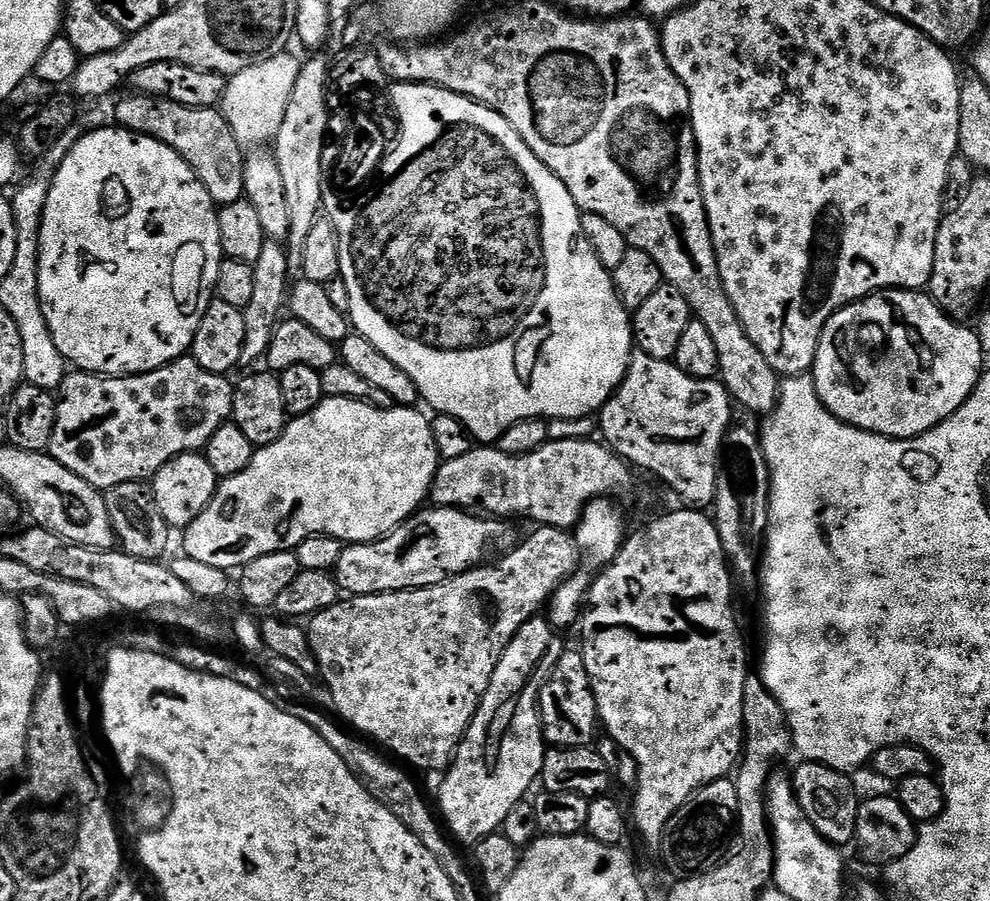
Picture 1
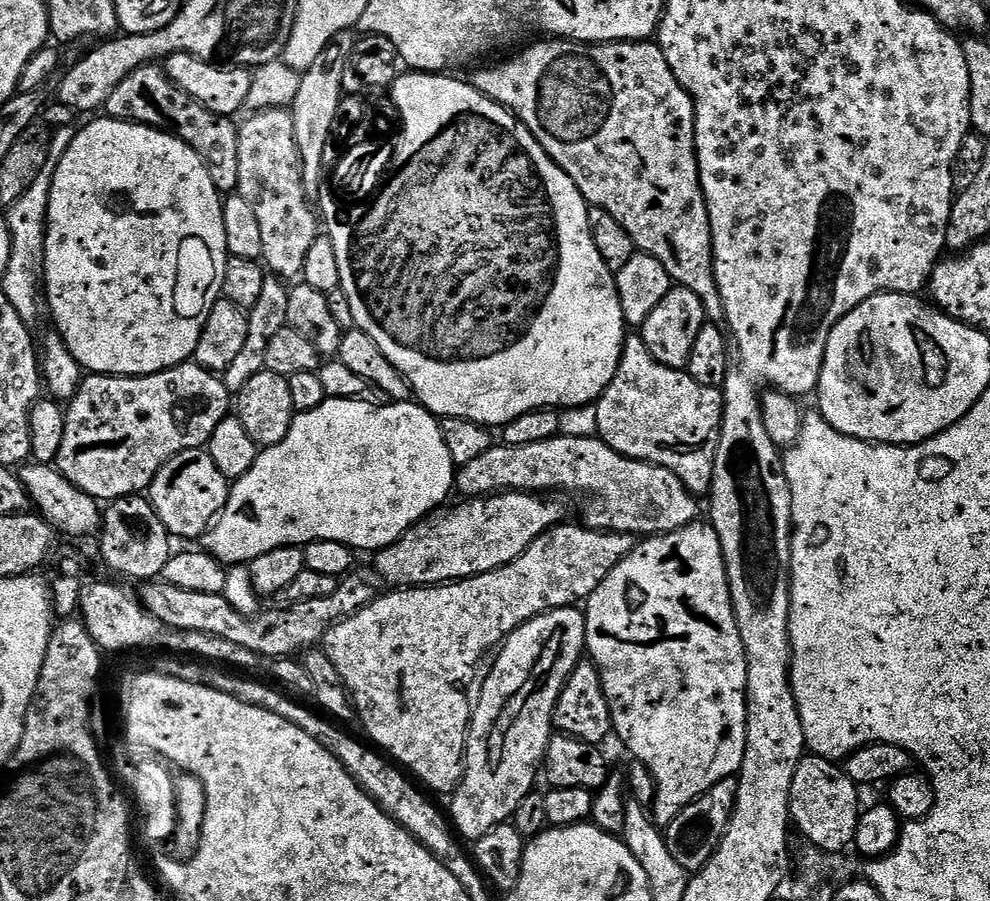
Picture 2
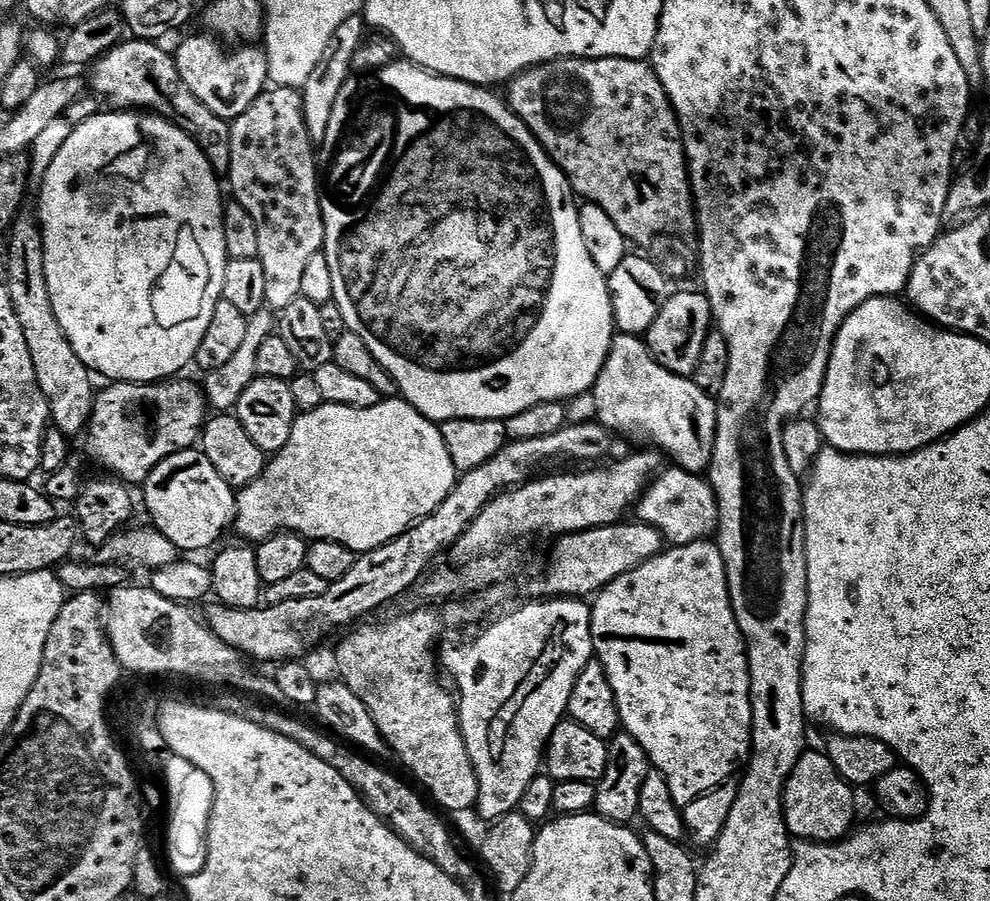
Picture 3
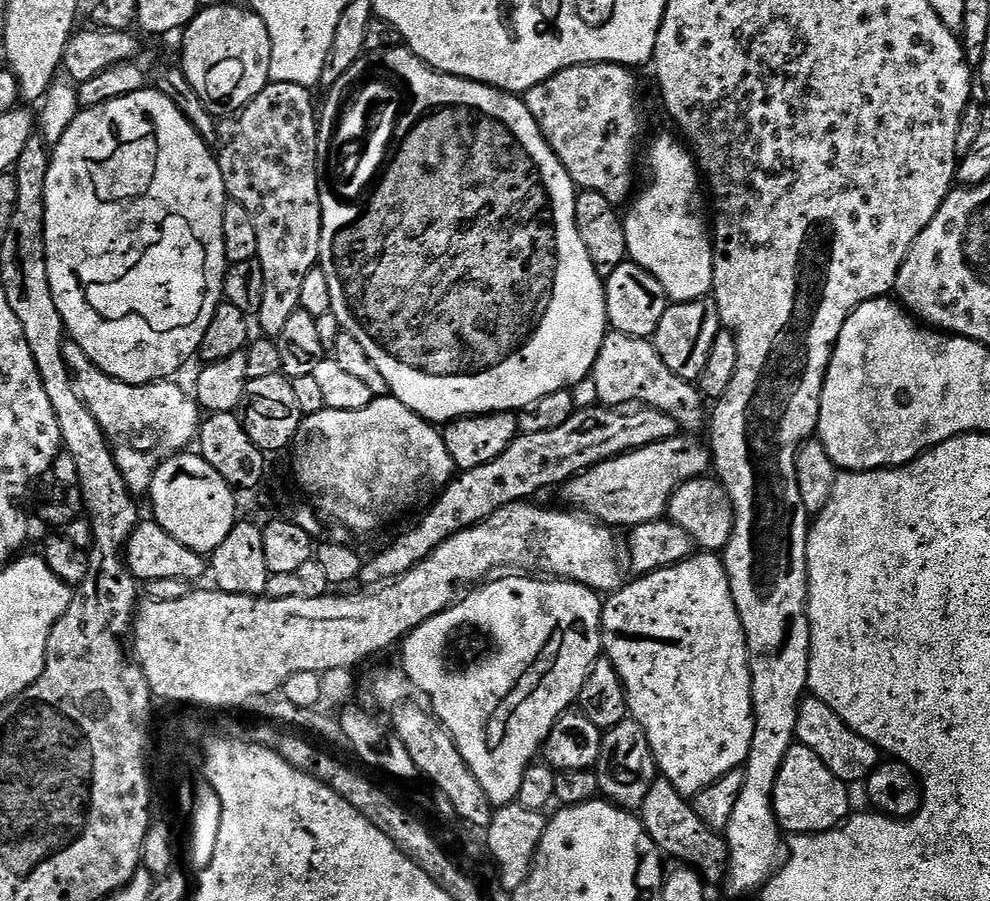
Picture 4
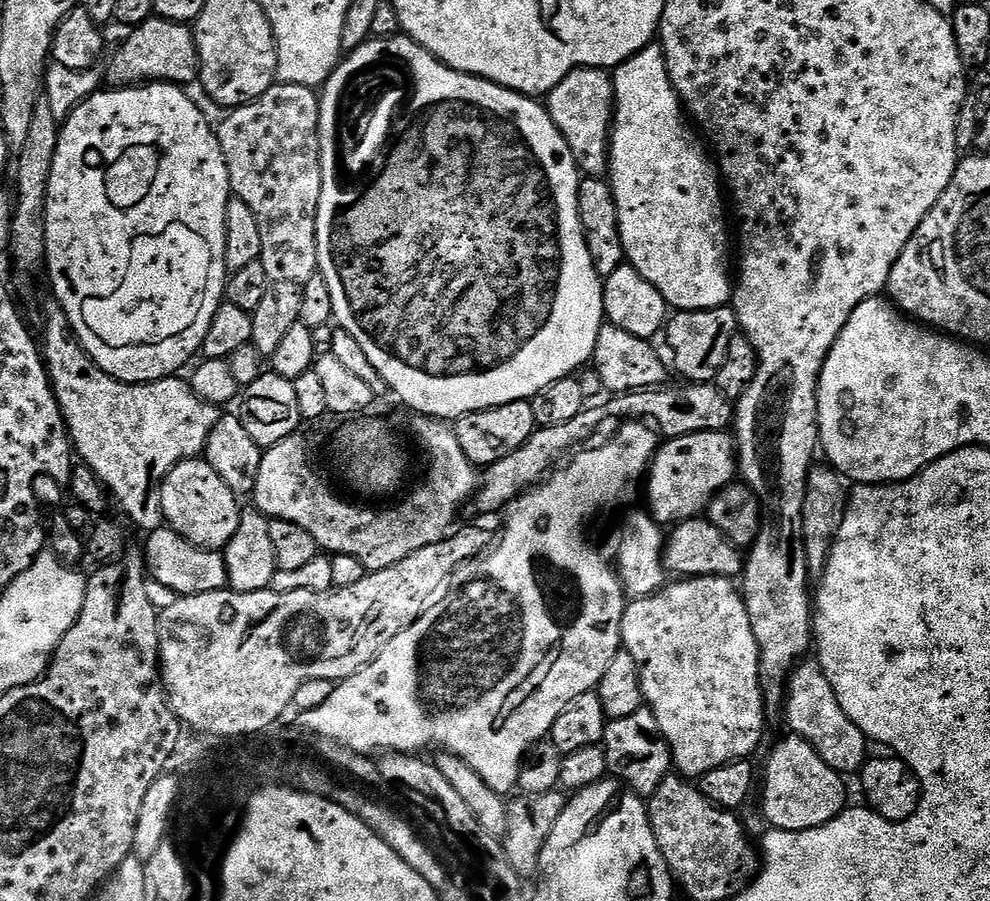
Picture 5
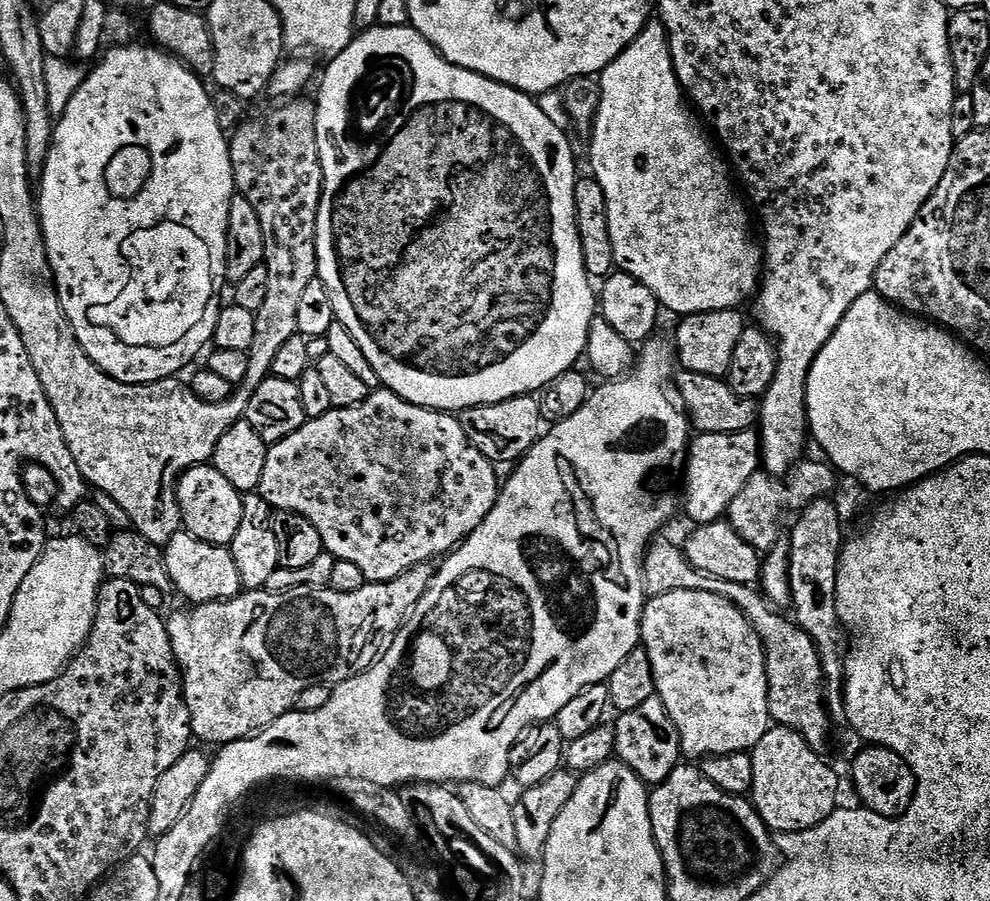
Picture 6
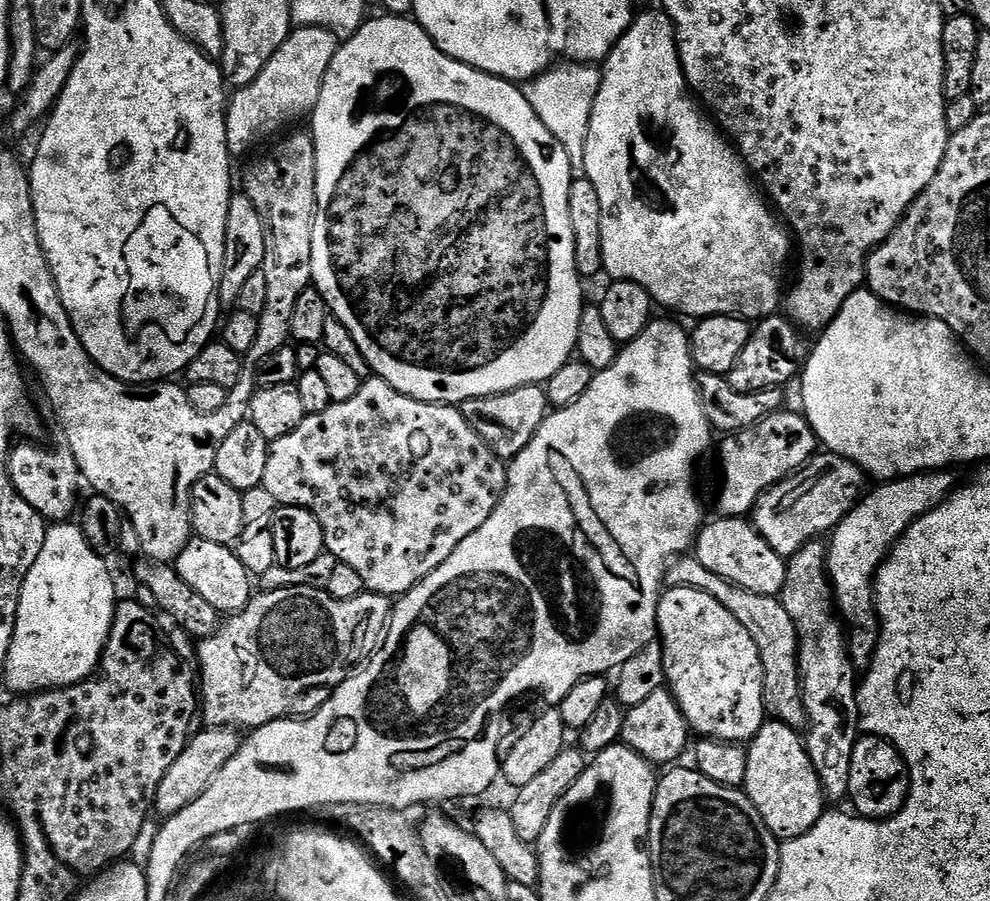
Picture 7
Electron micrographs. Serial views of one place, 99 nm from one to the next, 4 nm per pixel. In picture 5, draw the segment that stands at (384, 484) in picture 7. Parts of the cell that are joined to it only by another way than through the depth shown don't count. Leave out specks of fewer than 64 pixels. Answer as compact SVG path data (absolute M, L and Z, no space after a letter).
M417 415L412 424L412 432L428 459L428 477L405 498L401 504L393 508L384 508L379 512L376 508L363 508L360 504L351 504L343 500L330 485L324 481L322 473L316 469L316 460L312 457L312 448L300 434L282 438L273 448L267 449L262 458L262 466L258 470L258 482L254 486L251 499L254 506L263 514L274 520L294 522L294 526L302 526L310 538L314 538L317 549L332 556L350 554L350 558L358 558L362 562L365 573L386 570L402 558L410 558L418 550L426 546L434 546L434 542L447 540L450 533L457 527L456 515L464 508L464 503L471 501L478 487L477 465L470 463L466 454L462 454L462 446L458 446L455 431L445 421L431 416Z

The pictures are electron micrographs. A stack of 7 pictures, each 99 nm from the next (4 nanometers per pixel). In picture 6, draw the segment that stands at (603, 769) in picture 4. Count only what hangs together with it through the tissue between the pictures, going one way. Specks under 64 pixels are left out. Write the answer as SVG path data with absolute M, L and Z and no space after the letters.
M652 696L647 702L642 702L642 706L619 713L615 718L616 756L619 763L630 766L630 770L634 770L644 784L655 786L666 782L676 765L681 763L682 753L678 730L659 696Z

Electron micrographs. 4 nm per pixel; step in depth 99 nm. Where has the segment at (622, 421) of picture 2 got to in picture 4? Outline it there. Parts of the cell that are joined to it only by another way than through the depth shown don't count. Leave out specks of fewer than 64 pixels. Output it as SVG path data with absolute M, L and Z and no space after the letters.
M609 331L602 342L596 364L590 377L598 382L598 398L604 406L643 406L657 408L673 416L677 425L689 433L696 434L706 424L705 397L691 380L678 378L658 354L651 339L635 340L621 332Z

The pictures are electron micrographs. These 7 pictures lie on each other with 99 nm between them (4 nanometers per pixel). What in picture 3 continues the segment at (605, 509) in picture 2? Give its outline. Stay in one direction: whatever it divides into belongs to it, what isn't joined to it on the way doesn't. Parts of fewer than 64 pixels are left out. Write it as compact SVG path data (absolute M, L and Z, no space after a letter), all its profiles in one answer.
M675 466L665 467L653 479L635 505L634 512L640 515L637 516L639 523L654 526L664 535L665 541L673 545L709 539L720 523L718 502L711 483L703 475Z

